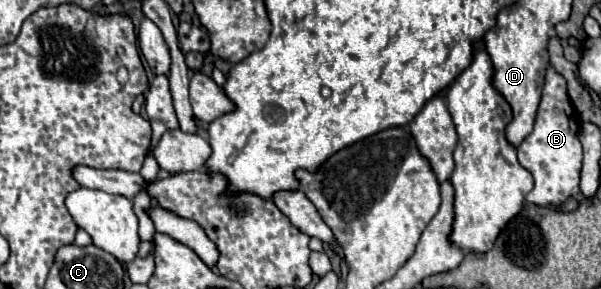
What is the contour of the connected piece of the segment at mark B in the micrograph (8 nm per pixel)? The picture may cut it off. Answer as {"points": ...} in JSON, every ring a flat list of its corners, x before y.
{"points":[[548,68,534,130,518,146,518,162,534,178,534,188,526,194,526,202,538,206,556,206,580,192,578,182,582,166,582,144,578,140,578,130,580,118,574,106,568,102,566,80,556,70]]}

